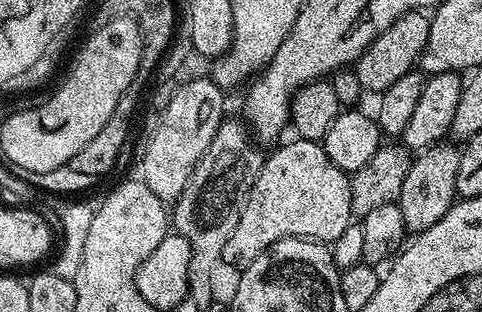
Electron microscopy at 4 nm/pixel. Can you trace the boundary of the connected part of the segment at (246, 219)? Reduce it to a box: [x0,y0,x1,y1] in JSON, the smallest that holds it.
[222,137,353,269]

